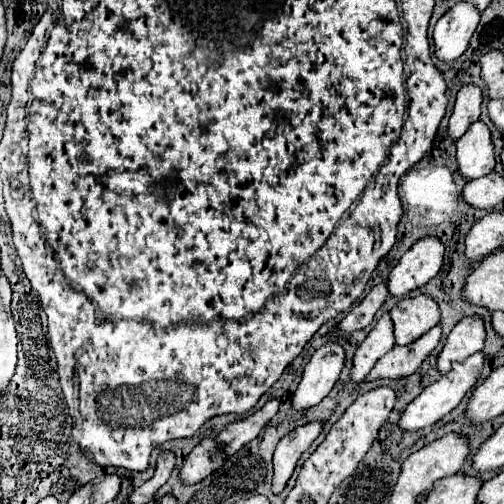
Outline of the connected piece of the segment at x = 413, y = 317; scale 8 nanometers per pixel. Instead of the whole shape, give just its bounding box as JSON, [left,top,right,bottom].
[390,295,440,345]

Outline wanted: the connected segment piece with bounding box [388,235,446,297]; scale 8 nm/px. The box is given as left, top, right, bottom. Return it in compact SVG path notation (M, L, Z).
M438 237L418 239L392 269L388 279L390 295L402 297L426 285L442 269L446 247Z

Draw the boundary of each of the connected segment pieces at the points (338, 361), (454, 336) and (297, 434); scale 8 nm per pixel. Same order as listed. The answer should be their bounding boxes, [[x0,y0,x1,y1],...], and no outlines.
[[292,343,346,409],[438,315,486,373],[274,421,324,493]]

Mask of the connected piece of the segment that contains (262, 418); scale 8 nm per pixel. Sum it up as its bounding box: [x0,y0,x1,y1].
[216,399,280,457]

